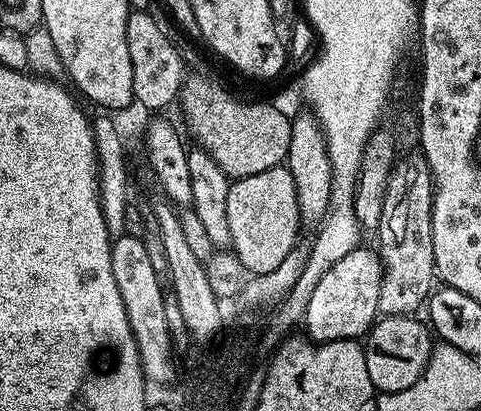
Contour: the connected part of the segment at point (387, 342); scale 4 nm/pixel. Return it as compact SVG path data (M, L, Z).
M384 316L371 325L371 331L365 337L363 353L369 382L373 382L376 393L409 390L409 386L413 386L423 373L433 347L432 329L424 321L423 324L415 316Z

